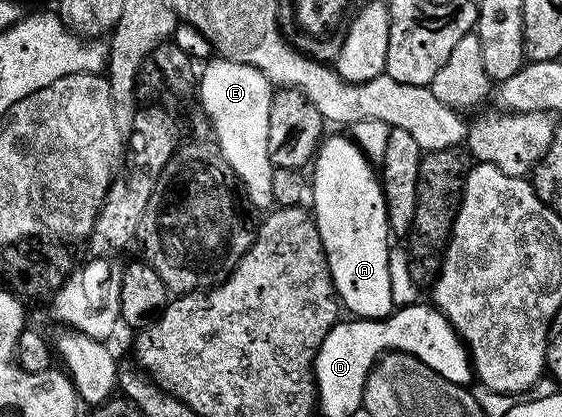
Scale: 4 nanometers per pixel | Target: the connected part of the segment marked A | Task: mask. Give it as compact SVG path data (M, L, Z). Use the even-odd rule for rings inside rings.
M346 134L345 136L335 135L332 139L327 137L320 142L319 150L315 152L313 160L314 167L315 172L310 172L309 175L311 180L310 206L313 208L313 218L319 230L331 280L342 310L352 311L350 314L356 319L382 321L396 310L397 304L393 301L393 289L389 285L389 253L392 244L387 243L387 239L389 240L387 206L380 176L362 148Z

